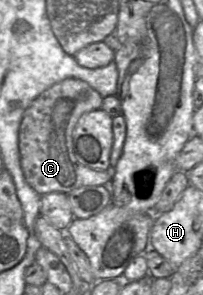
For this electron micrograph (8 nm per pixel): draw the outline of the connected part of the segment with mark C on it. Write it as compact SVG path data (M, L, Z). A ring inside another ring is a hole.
M66 78L36 97L25 109L19 129L19 151L27 183L41 196L52 192L68 194L84 186L109 186L111 171L96 171L81 164L73 149L73 131L86 113L101 109L103 97L88 83Z

